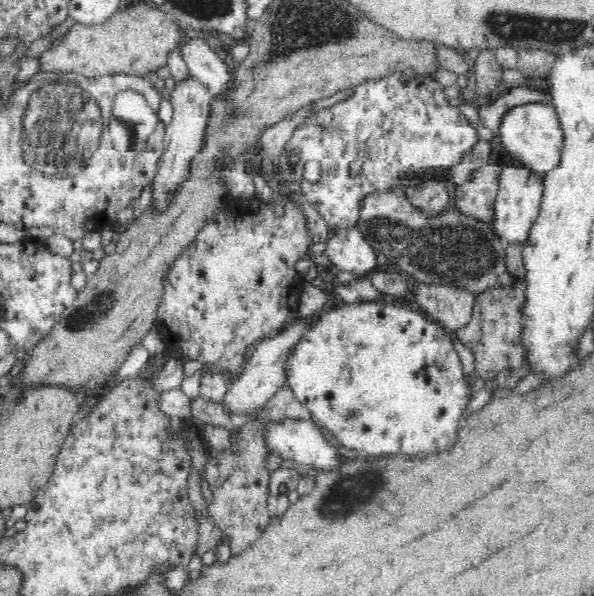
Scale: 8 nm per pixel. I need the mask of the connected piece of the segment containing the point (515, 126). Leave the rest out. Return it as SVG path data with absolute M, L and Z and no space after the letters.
M528 103L514 107L506 113L496 132L510 157L520 161L524 168L544 176L560 166L565 135L552 105Z

